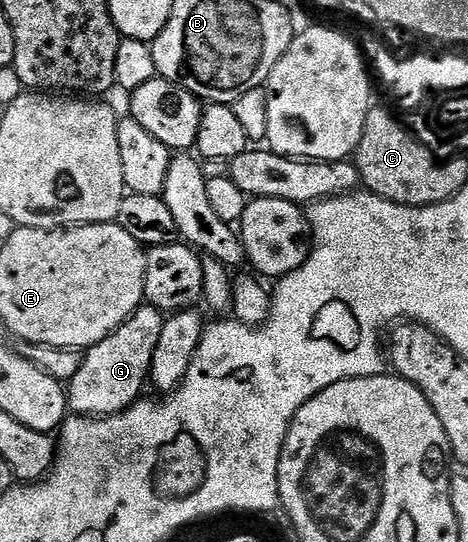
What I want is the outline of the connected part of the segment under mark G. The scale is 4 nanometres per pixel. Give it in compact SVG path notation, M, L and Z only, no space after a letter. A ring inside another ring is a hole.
M142 303L110 336L103 338L103 342L88 349L79 374L67 384L68 411L79 416L104 418L125 412L136 400L142 399L144 392L141 391L147 388L151 370L151 354L155 354L165 317L166 313L158 308Z

